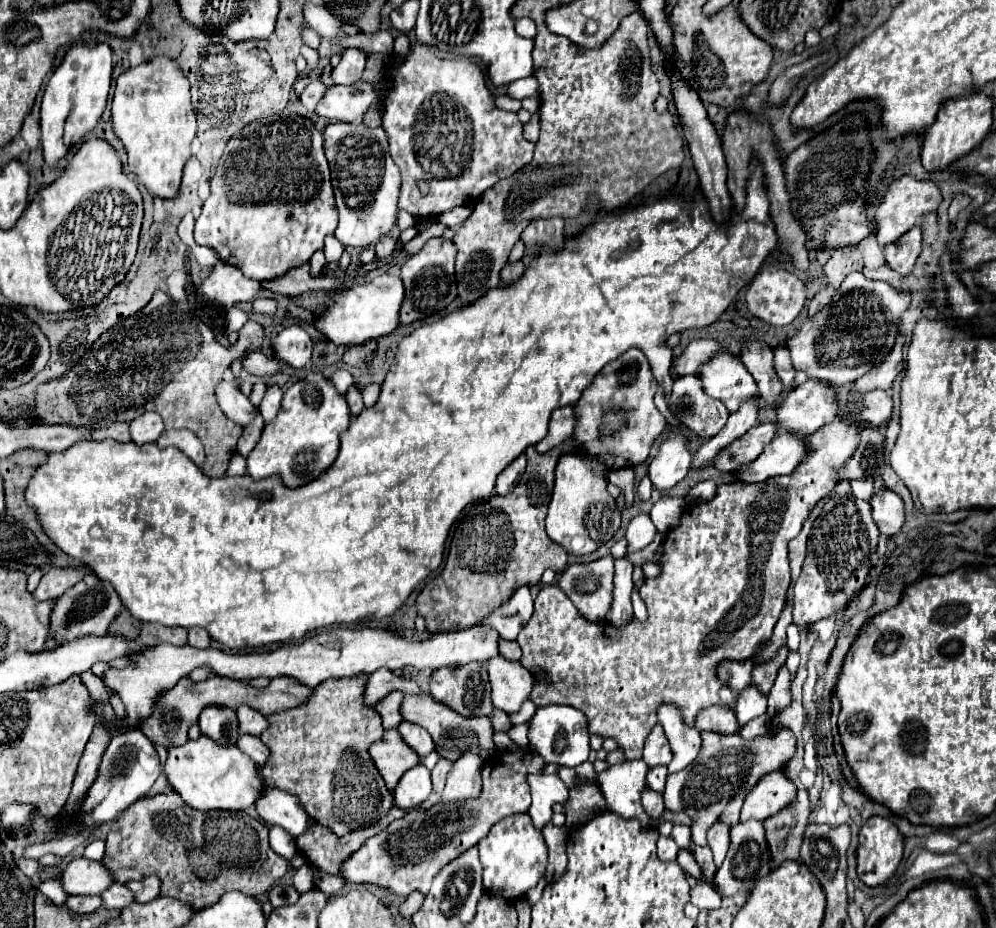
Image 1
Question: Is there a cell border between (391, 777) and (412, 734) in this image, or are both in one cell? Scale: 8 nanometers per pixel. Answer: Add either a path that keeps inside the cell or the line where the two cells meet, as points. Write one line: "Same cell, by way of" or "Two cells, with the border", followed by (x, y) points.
Two cells, with the border (397, 729), (403, 741), (409, 747), (412, 747), (423, 760)

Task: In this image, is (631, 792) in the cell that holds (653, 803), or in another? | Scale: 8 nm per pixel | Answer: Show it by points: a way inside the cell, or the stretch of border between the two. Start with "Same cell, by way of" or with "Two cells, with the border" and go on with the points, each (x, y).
Two cells, with the border (644, 789), (641, 801), (645, 813), (650, 818), (657, 820), (660, 816), (663, 816), (665, 809)

